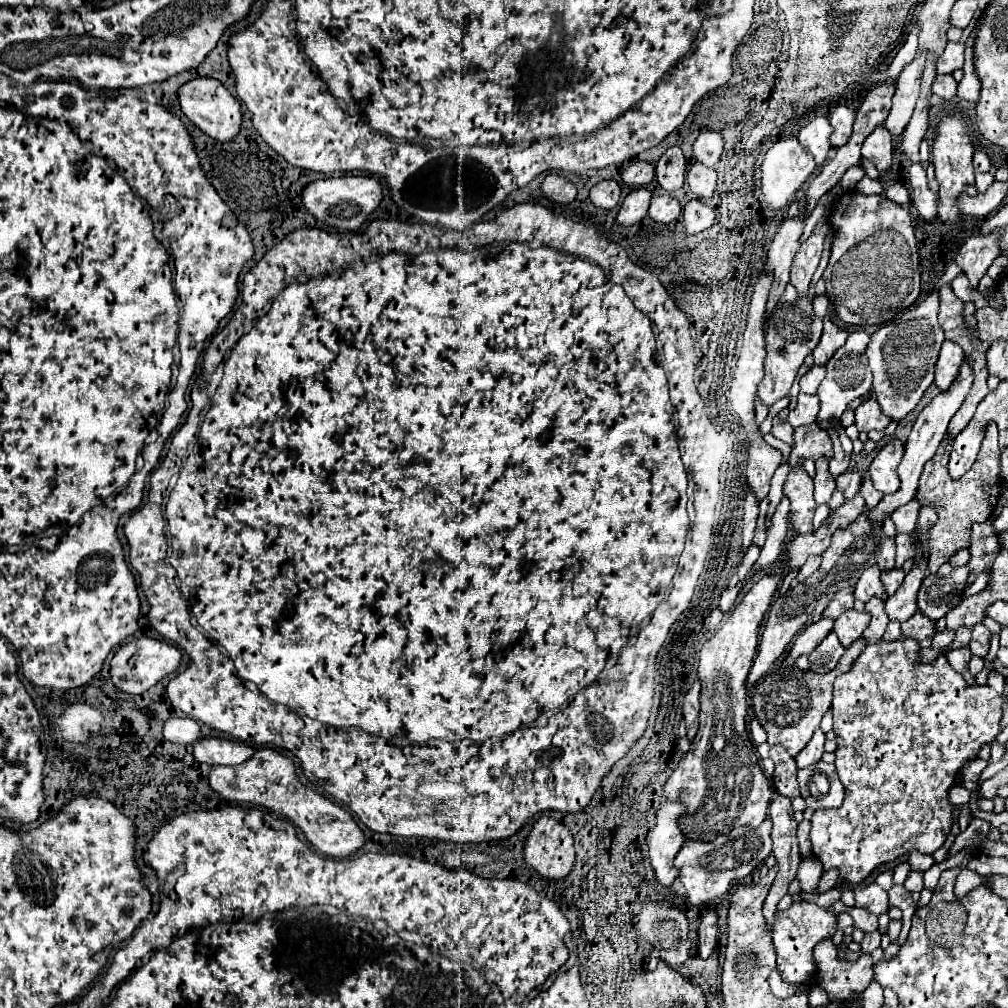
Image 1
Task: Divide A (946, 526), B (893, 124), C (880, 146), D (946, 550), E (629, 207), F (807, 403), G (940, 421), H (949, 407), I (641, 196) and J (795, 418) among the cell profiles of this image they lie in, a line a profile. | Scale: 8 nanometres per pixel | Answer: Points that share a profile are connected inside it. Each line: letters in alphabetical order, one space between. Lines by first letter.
A D
B
C
E I
F J
G H

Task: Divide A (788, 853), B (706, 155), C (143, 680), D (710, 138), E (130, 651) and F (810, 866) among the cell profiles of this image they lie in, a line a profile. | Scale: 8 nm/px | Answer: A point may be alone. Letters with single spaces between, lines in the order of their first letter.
A
B D
C E
F

